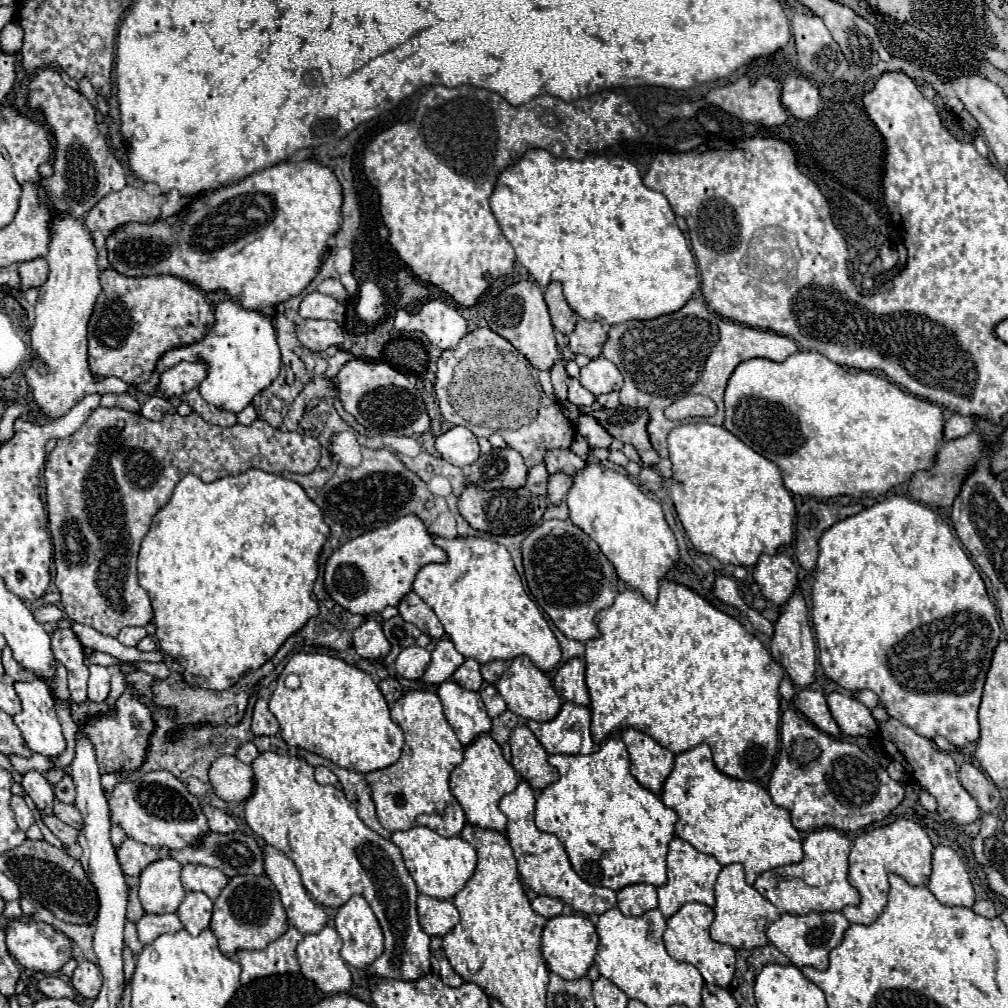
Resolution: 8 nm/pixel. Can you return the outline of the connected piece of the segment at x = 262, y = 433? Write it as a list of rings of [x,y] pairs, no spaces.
[[[98,407],[76,433],[66,439],[58,439],[54,451],[48,455],[44,469],[46,505],[54,541],[56,587],[62,593],[66,615],[72,621],[90,625],[110,637],[116,637],[122,627],[144,627],[150,623],[150,597],[138,585],[136,557],[140,543],[150,529],[152,517],[168,503],[176,483],[184,475],[192,473],[202,481],[212,483],[228,475],[240,475],[248,469],[260,469],[266,473],[312,473],[318,461],[320,443],[316,439],[300,433],[284,433],[270,427],[262,419],[256,419],[250,427],[236,423],[222,429],[206,423],[196,413],[190,413],[188,417],[168,413],[160,421],[150,421],[140,413]]]

